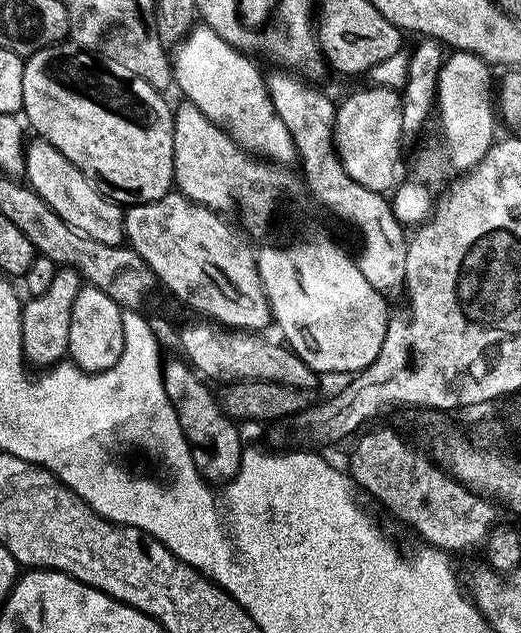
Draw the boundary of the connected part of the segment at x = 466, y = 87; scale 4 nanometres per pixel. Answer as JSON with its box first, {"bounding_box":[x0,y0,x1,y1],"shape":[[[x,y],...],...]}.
{"bounding_box":[392,51,496,226],"shape":[[[451,51],[443,59],[436,101],[438,137],[427,148],[419,150],[414,160],[414,173],[407,180],[405,177],[392,192],[394,213],[403,226],[418,226],[429,220],[439,189],[451,178],[475,168],[496,143],[496,110],[492,105],[490,72],[491,65],[476,54]]]}

